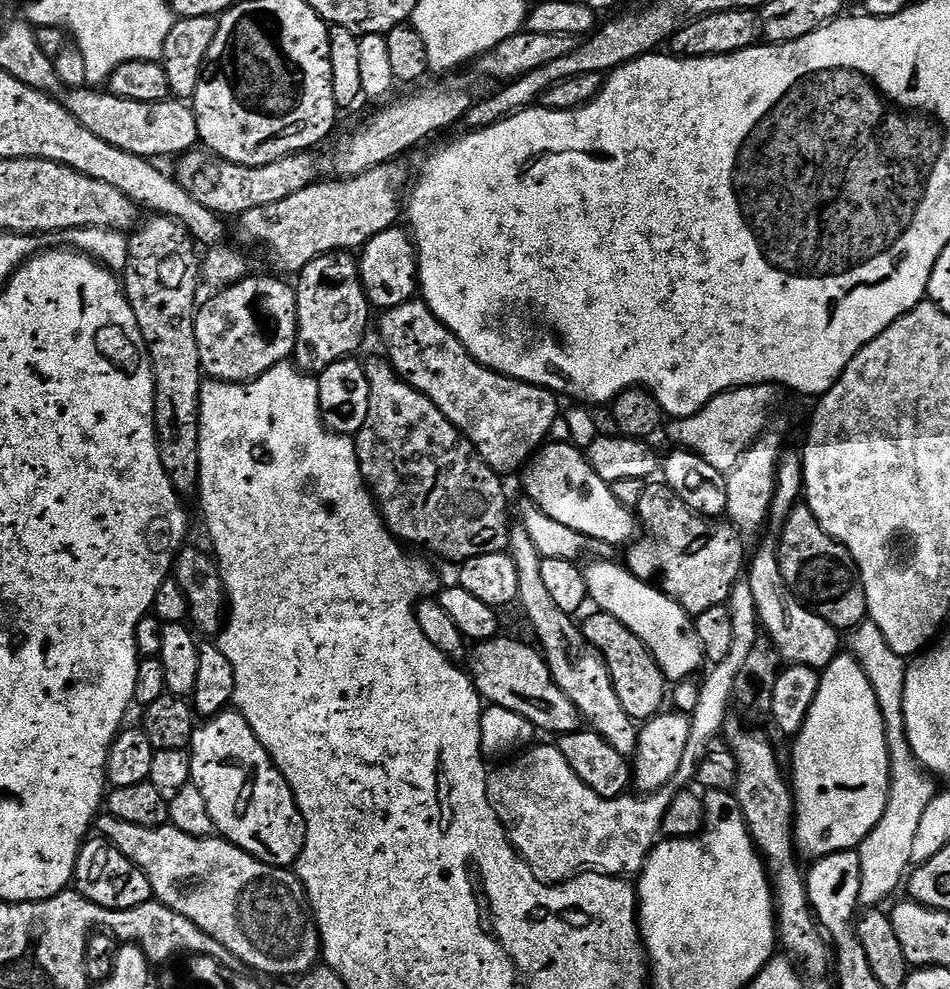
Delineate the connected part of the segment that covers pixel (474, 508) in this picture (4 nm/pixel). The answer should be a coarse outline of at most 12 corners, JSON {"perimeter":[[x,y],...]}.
{"perimeter":[[363,361],[360,473],[392,535],[463,562],[508,546],[501,473]]}

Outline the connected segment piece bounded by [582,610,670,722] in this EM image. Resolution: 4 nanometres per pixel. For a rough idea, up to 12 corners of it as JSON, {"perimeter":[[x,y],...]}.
{"perimeter":[[618,618],[582,620],[622,710],[659,716],[670,692],[654,654]]}

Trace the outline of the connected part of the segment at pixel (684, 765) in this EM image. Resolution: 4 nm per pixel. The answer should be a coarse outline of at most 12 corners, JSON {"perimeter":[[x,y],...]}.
{"perimeter":[[747,582],[734,586],[730,654],[707,669],[674,781],[687,789],[723,733],[734,678],[762,634]]}

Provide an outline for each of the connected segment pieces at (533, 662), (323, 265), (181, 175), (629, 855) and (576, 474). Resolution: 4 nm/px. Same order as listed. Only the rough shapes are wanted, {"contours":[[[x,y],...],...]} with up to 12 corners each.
{"contours":[[[507,634],[473,643],[470,675],[489,705],[533,729],[581,731],[539,647]],[[351,251],[295,281],[294,363],[319,374],[357,355],[370,305]],[[207,150],[174,175],[221,218],[317,183],[305,150],[244,166]],[[532,746],[488,777],[546,884],[636,878],[671,787],[612,800]],[[545,443],[523,476],[555,522],[613,546],[637,517],[575,444]]]}

